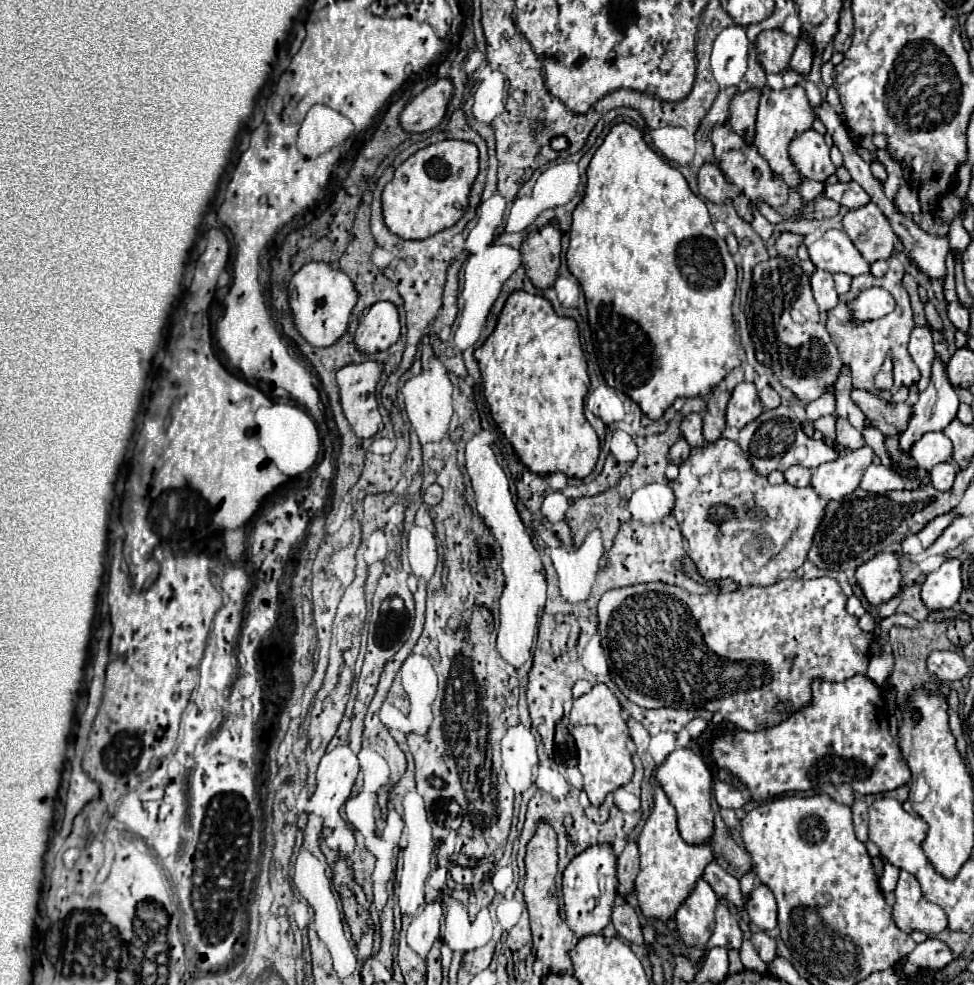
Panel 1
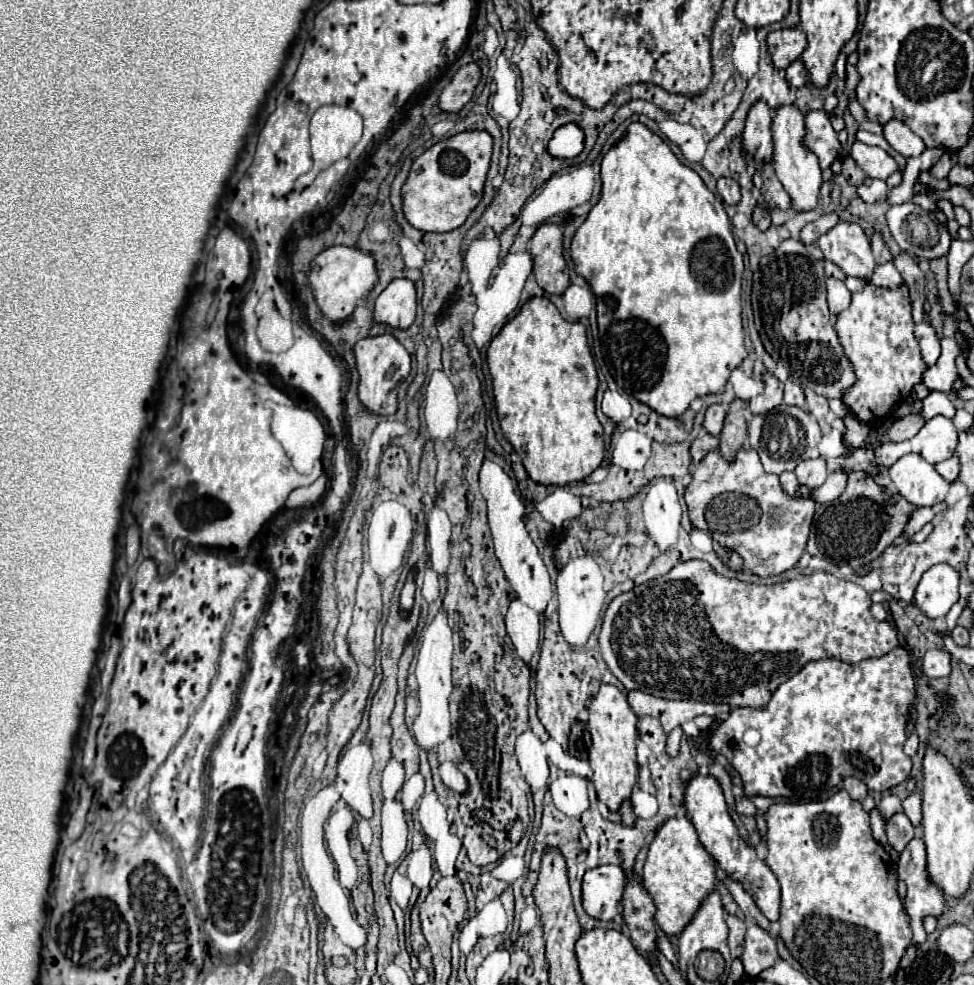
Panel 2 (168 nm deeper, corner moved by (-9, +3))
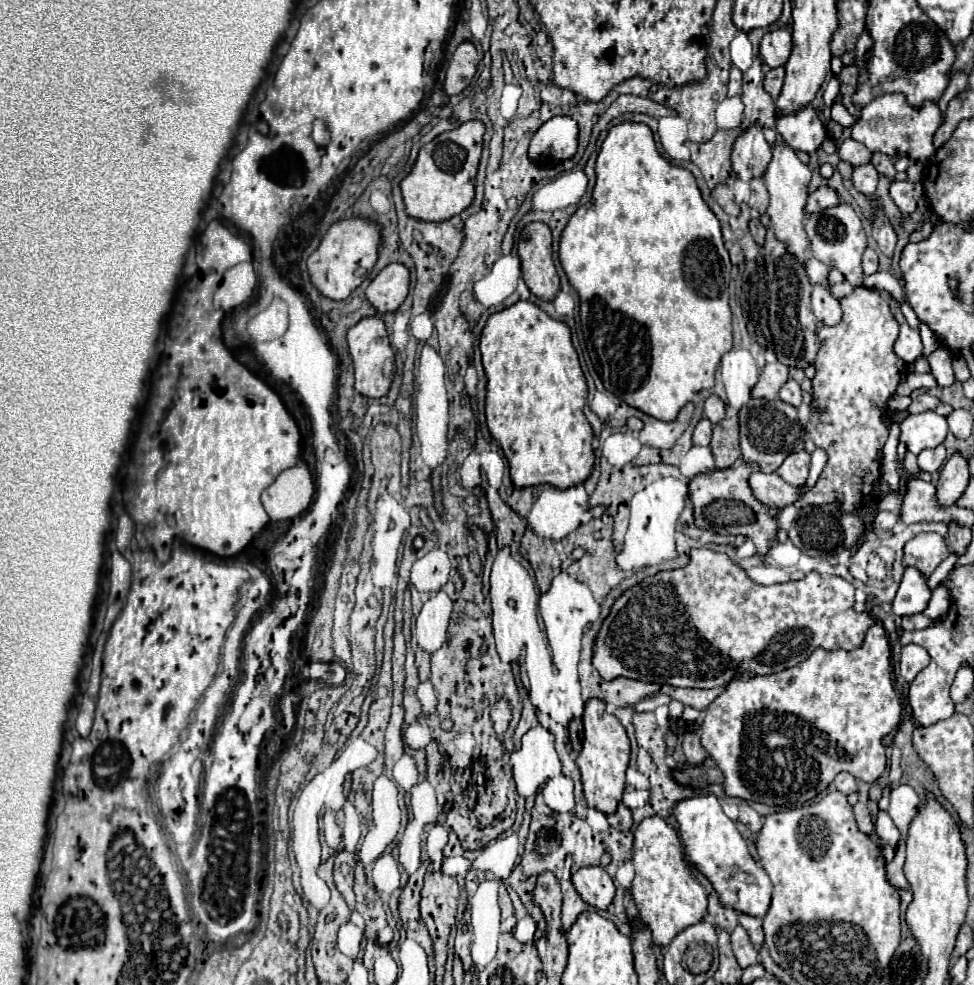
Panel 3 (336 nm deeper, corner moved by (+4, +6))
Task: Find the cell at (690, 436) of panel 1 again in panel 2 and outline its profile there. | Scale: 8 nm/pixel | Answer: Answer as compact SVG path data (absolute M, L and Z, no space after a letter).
M709 405L707 411L705 411L705 421L703 421L705 431L707 431L709 435L713 435L713 437L719 437L721 429L723 429L725 415L727 415L725 405Z

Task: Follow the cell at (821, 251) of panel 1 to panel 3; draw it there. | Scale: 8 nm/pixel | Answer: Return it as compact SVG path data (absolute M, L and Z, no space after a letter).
M840 202L838 206L826 208L824 212L808 214L808 218L804 222L804 228L806 228L806 232L812 240L812 246L810 246L812 254L820 262L824 262L826 266L838 268L852 286L860 286L862 284L860 260L862 260L862 254L866 250L866 234L864 234L862 222L860 222L858 214L854 212L854 208L846 202Z

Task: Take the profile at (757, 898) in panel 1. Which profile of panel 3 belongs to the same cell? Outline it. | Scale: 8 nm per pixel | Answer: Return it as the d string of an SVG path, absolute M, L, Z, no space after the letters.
M710 794L682 800L676 804L674 814L680 824L680 836L688 862L694 864L712 882L720 896L720 904L736 912L762 918L770 908L772 882L766 872L756 866L736 824L722 812L718 798Z

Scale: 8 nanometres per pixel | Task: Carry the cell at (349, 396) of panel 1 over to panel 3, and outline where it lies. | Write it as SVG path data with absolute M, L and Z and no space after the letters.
M380 316L362 318L356 326L352 326L348 330L346 340L348 340L350 356L352 356L352 362L354 362L354 370L356 370L356 384L354 384L356 392L360 392L360 394L364 394L368 398L384 396L388 392L392 376L394 376L394 372L386 374L386 364L394 362L394 350L390 346L384 320Z

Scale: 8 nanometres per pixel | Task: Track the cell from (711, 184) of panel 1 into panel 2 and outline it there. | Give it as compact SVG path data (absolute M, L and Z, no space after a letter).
M719 177L717 179L717 193L721 195L723 203L727 203L727 205L737 205L741 199L739 183L731 177Z

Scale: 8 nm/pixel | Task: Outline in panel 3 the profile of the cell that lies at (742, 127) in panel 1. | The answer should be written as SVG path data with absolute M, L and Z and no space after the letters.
M748 128L738 136L732 150L732 170L744 182L762 178L772 160L772 148L762 136L760 128Z

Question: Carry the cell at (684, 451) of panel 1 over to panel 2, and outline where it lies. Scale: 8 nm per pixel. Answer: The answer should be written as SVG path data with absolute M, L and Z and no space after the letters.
M701 433L701 435L691 443L689 453L691 453L691 459L697 463L697 461L701 461L711 449L717 449L717 439L711 437L709 433Z

